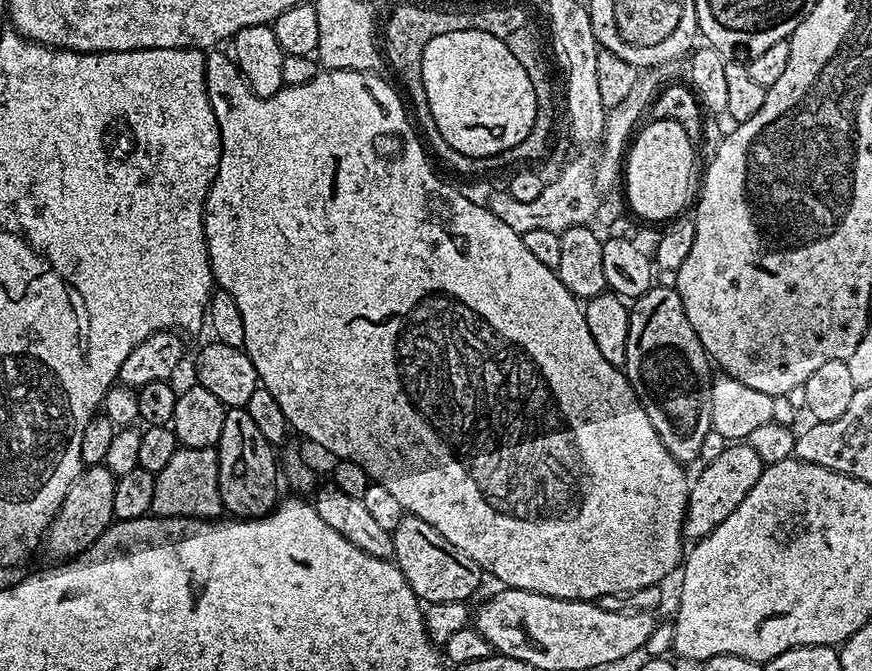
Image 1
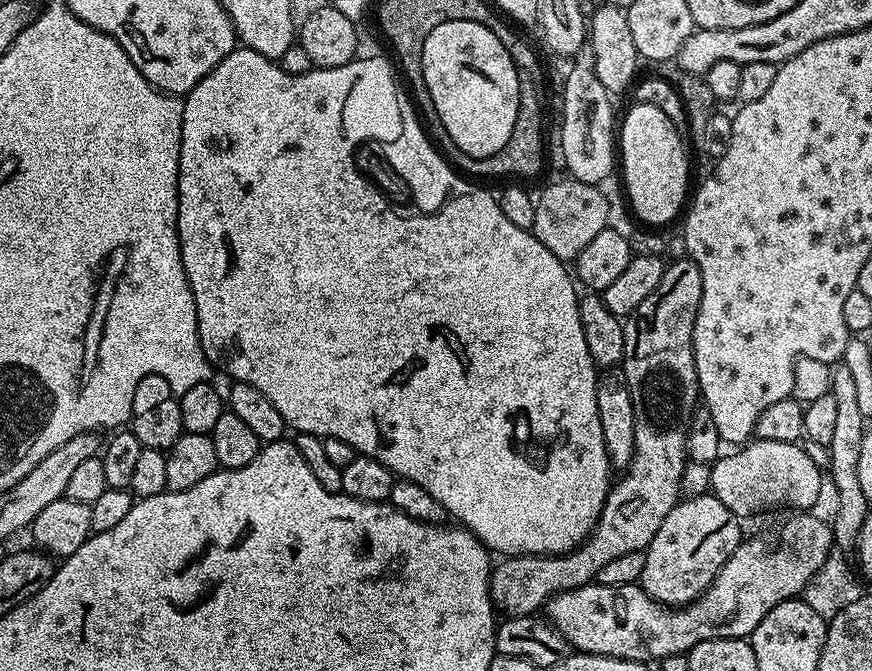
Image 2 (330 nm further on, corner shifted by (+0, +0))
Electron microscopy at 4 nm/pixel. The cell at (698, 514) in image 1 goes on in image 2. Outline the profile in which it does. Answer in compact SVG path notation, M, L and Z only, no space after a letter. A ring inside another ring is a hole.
M713 494L681 499L658 526L658 534L645 551L645 565L638 581L644 592L670 608L692 604L711 586L718 570L742 542L741 521Z

